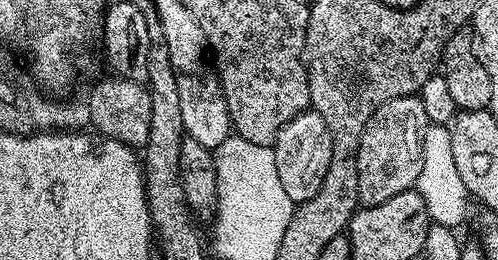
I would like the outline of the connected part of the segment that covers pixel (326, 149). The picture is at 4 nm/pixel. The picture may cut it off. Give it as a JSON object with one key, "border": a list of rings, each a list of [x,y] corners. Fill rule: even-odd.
{"border":[[[313,110],[296,114],[279,130],[272,145],[276,158],[276,175],[288,198],[292,198],[295,206],[303,204],[316,190],[320,190],[320,182],[324,182],[324,174],[328,174],[328,162],[332,162],[332,138],[328,126],[324,126],[324,118]]]}

